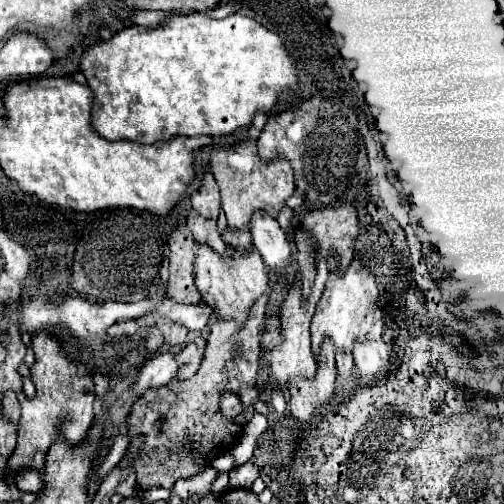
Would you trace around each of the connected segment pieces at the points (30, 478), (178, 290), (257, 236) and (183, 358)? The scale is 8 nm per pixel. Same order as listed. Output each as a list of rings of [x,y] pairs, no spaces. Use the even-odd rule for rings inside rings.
[[[26,469],[16,474],[14,478],[15,484],[18,489],[27,492],[37,493],[43,489],[43,474],[34,469]]]
[[[188,226],[170,232],[168,246],[170,246],[170,278],[166,298],[172,298],[174,302],[178,300],[182,304],[202,302],[200,292],[196,290],[194,284],[196,244]]]
[[[256,212],[252,216],[250,234],[254,248],[262,254],[264,264],[270,270],[282,272],[290,262],[290,242],[278,222],[274,218],[268,218],[268,214],[264,212]]]
[[[196,338],[190,344],[186,344],[186,348],[182,348],[180,352],[174,354],[174,358],[178,362],[176,380],[186,380],[198,370],[202,354],[204,354],[204,346],[206,346],[206,340],[204,338]]]

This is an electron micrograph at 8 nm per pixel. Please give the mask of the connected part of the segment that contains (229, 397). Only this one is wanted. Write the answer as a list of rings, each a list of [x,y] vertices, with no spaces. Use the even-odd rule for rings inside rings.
[[[224,392],[220,406],[222,406],[222,414],[224,414],[226,418],[232,418],[232,420],[236,420],[236,418],[240,416],[240,412],[242,412],[240,398],[234,396],[232,392]]]

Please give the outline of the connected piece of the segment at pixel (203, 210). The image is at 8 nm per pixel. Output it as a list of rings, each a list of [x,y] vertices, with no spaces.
[[[208,172],[202,180],[202,188],[200,192],[192,194],[192,208],[204,216],[204,218],[216,218],[220,212],[220,194],[218,194],[218,186],[214,182],[214,176]]]

